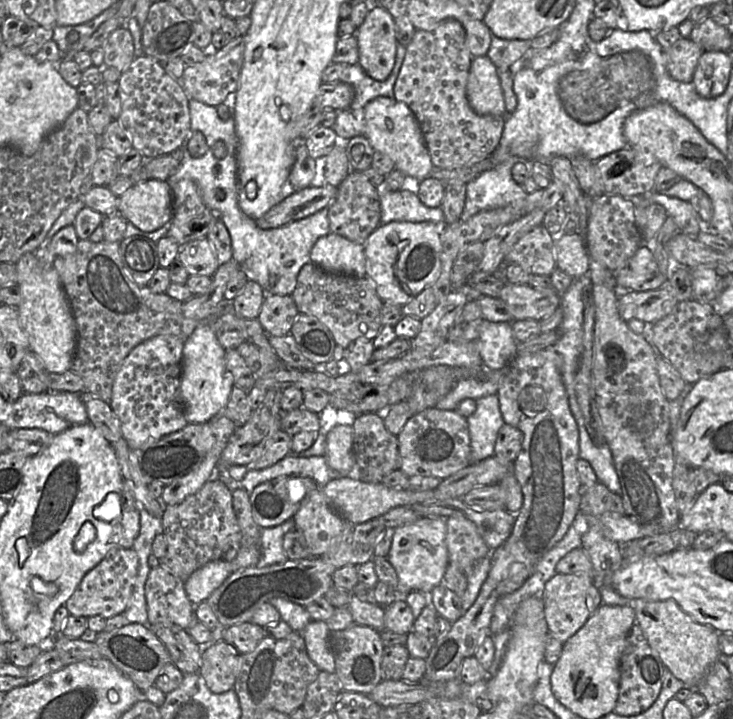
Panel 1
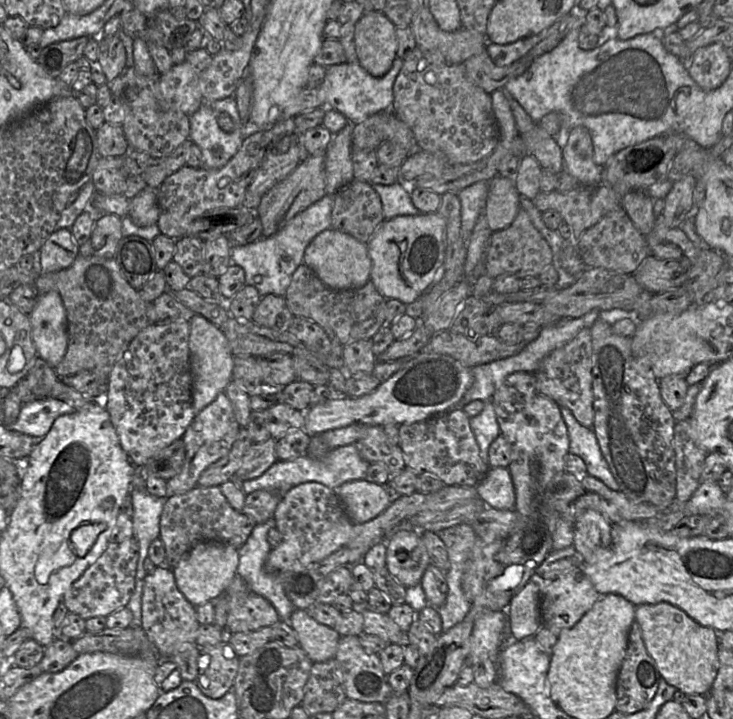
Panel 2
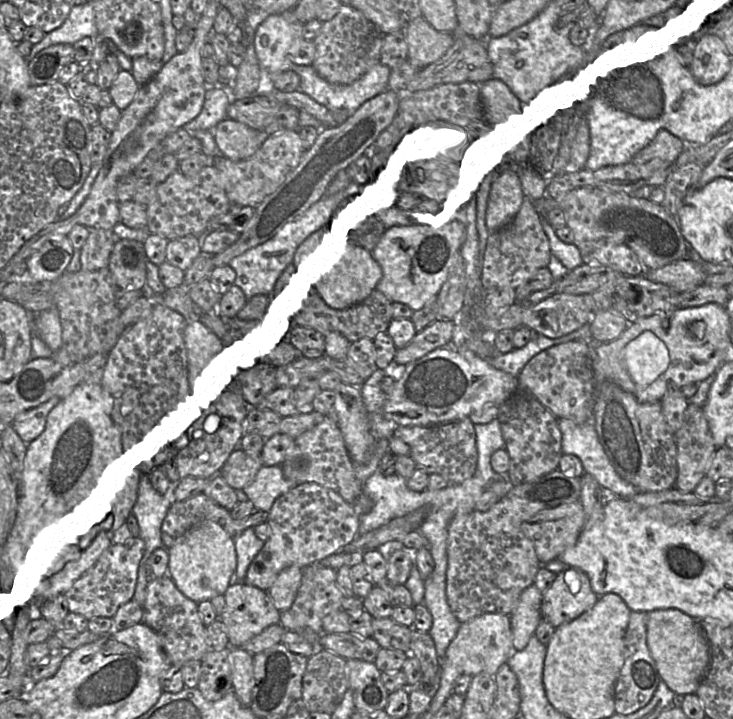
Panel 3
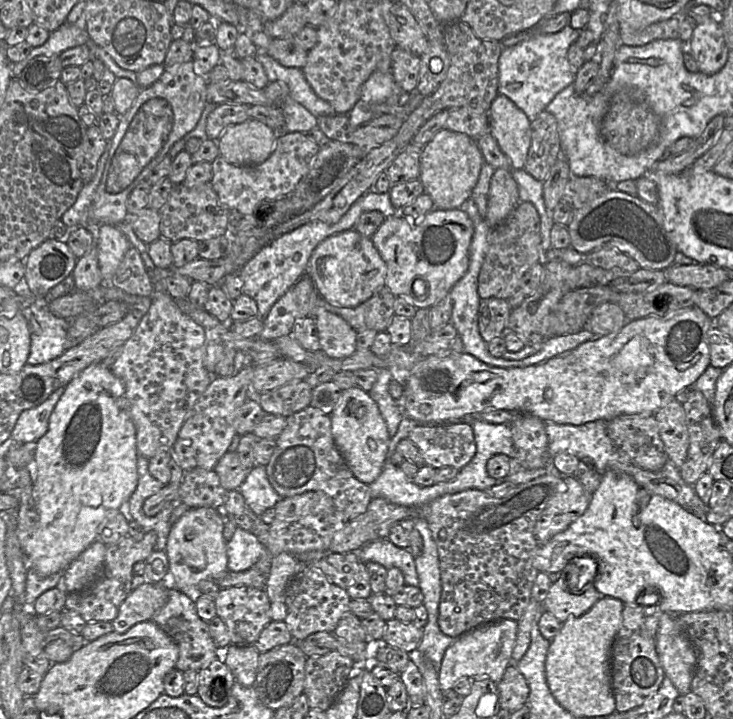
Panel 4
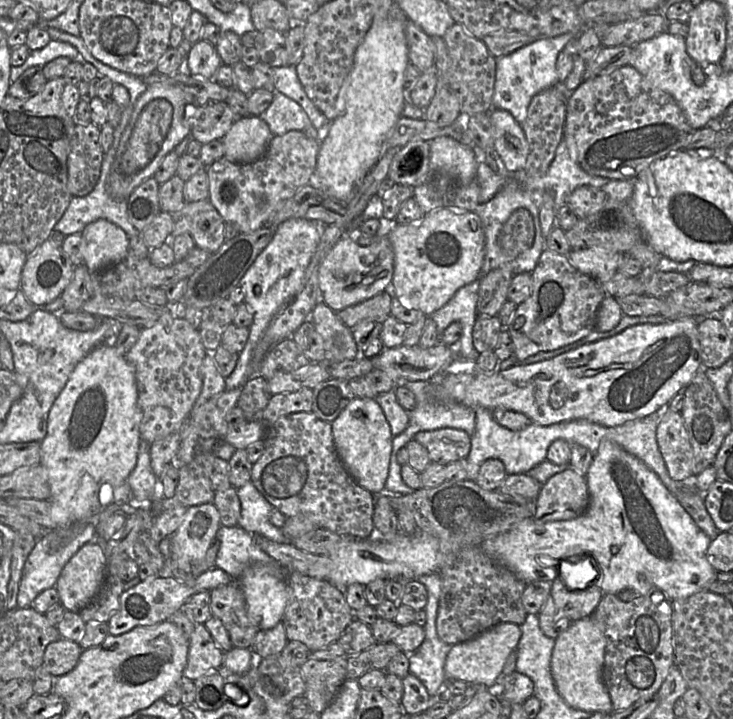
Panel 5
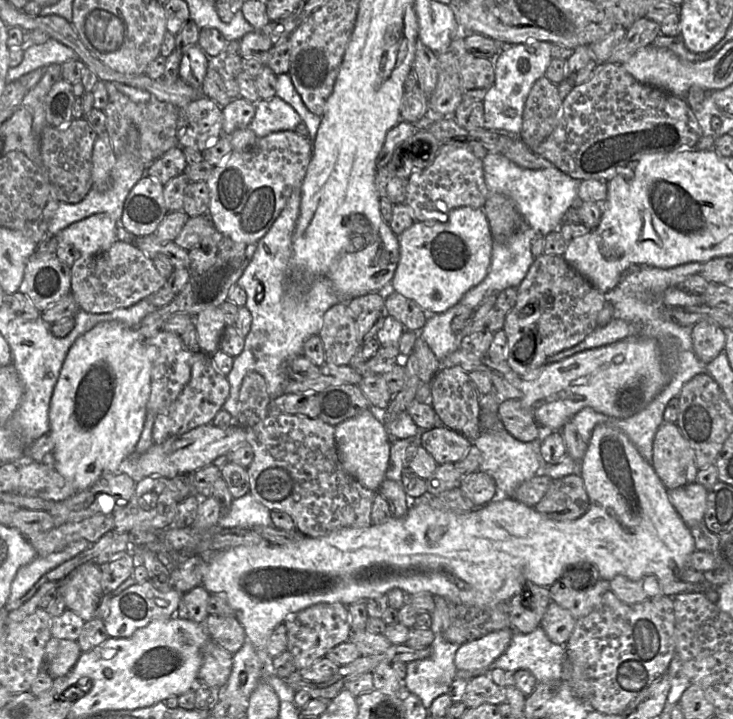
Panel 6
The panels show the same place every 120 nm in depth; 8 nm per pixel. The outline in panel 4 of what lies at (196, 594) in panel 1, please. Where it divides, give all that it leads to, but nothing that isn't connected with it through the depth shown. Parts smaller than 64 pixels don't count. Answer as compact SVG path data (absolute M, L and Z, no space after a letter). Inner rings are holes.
M211 507L191 508L172 524L165 549L169 571L174 578L174 587L194 602L194 588L199 582L214 581L221 573L228 571L227 542L223 537L223 529L222 515Z

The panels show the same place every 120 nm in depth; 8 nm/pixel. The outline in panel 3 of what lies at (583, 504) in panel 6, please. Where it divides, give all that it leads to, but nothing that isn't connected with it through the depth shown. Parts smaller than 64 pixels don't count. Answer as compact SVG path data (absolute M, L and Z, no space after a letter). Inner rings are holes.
M580 501L545 509L521 525L541 564L557 559L577 542L586 516Z

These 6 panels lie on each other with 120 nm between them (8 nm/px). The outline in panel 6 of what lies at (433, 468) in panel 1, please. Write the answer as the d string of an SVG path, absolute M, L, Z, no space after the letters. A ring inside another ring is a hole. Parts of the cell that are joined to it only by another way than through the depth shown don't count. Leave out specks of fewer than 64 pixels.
M437 425L421 434L420 445L438 465L442 465L460 461L472 443L462 434L443 425Z

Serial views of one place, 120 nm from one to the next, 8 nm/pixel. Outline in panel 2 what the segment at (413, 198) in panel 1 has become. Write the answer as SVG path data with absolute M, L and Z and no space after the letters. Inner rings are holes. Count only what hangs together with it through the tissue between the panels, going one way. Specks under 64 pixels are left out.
M396 182L391 185L374 183L371 185L381 198L385 219L397 216L418 215L420 213L412 202L410 184Z

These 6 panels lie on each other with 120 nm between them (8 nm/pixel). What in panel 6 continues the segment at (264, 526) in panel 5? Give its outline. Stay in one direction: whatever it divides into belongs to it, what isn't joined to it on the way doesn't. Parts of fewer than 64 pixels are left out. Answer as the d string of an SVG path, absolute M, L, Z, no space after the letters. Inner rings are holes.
M248 492L240 498L233 499L229 512L219 519L216 526L222 529L270 527L272 526L271 511Z

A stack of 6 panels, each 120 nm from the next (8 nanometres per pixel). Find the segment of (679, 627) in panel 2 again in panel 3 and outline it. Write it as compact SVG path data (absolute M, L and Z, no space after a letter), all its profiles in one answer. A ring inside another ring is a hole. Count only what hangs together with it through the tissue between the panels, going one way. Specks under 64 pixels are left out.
M660 609L647 613L647 645L661 679L675 694L695 694L711 661L710 647L700 620L678 609Z

